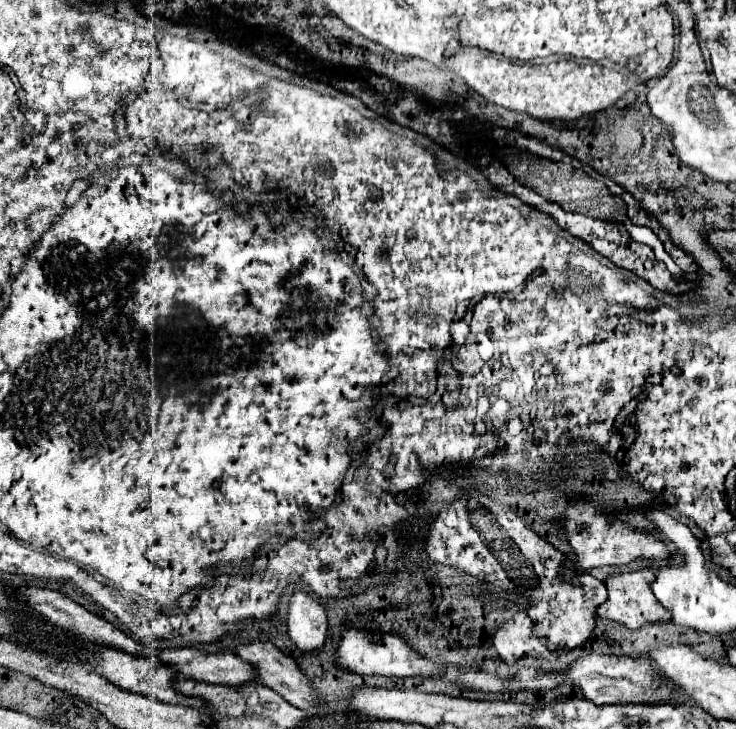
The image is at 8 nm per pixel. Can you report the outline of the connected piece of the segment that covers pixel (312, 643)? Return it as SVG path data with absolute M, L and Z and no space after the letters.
M296 591L290 599L288 635L300 651L318 651L326 641L326 611L304 591Z

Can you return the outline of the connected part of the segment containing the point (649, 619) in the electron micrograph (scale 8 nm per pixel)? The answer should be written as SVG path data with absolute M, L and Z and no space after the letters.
M650 569L608 577L608 581L606 581L608 601L598 607L598 617L608 617L616 623L626 625L628 629L640 629L640 627L652 625L652 623L670 623L672 621L670 611L660 605L660 601L654 597L654 593L650 589L650 583L654 583L654 581L656 581L656 575Z

